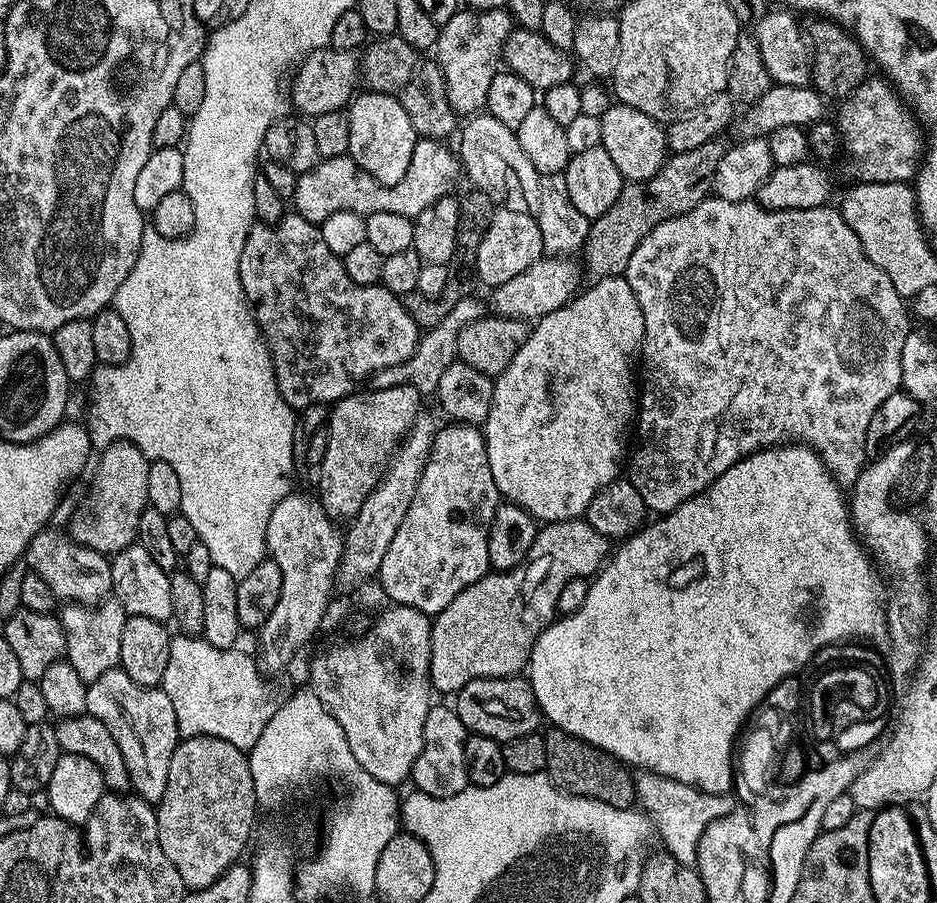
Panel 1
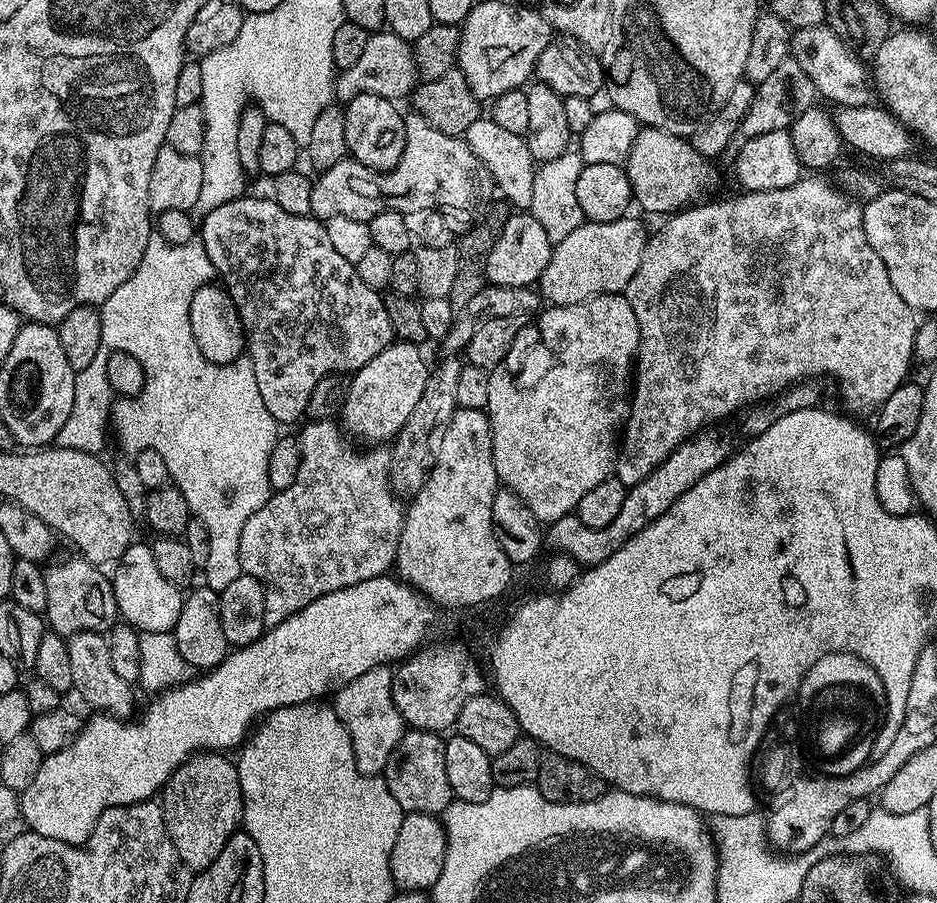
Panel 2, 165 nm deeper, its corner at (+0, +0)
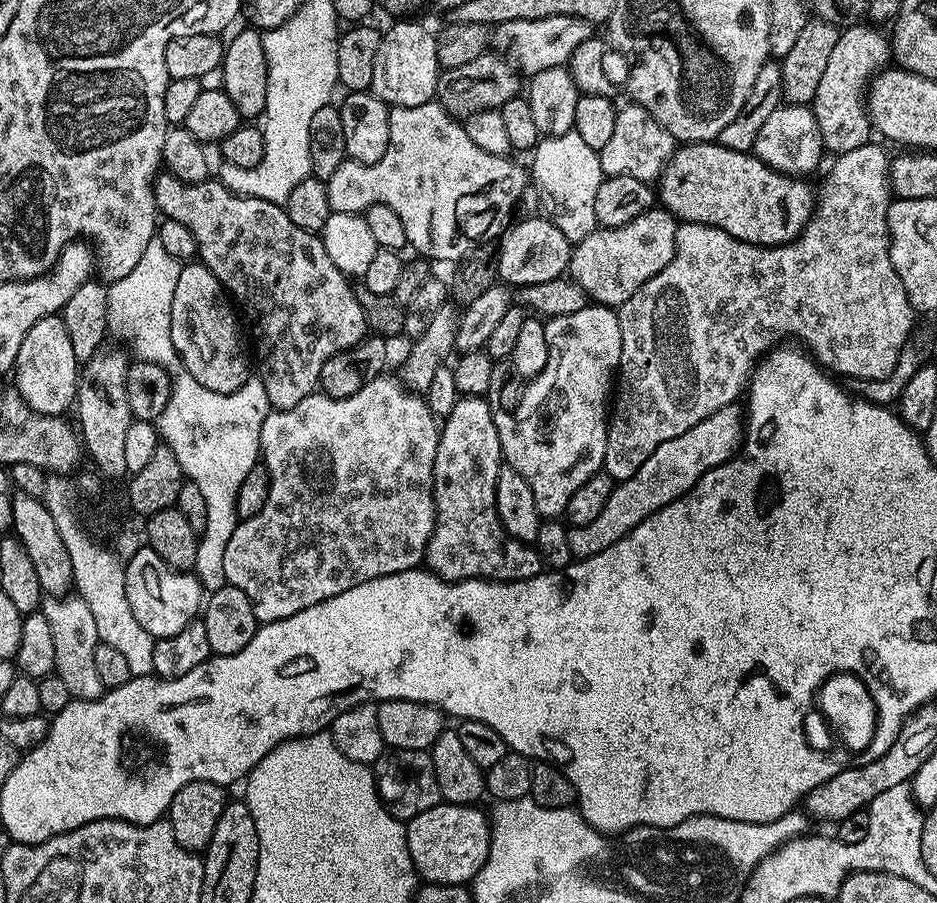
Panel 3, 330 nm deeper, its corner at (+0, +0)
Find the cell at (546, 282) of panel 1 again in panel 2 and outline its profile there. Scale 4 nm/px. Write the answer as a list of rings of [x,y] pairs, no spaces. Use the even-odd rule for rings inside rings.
[[[625,218],[614,222],[585,222],[573,230],[562,242],[555,244],[552,257],[542,270],[538,281],[538,291],[549,305],[561,308],[578,302],[586,302],[591,296],[615,296],[623,293],[628,287],[630,278],[638,274],[638,266],[642,266],[642,254],[648,245],[649,229],[644,229],[636,220]]]

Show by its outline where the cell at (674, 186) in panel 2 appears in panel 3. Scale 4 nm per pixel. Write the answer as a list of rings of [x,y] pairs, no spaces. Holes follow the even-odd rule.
[[[684,142],[660,176],[658,200],[677,221],[709,224],[747,244],[777,248],[798,239],[812,217],[817,193],[808,183],[766,166],[752,152],[730,150],[719,142]]]

